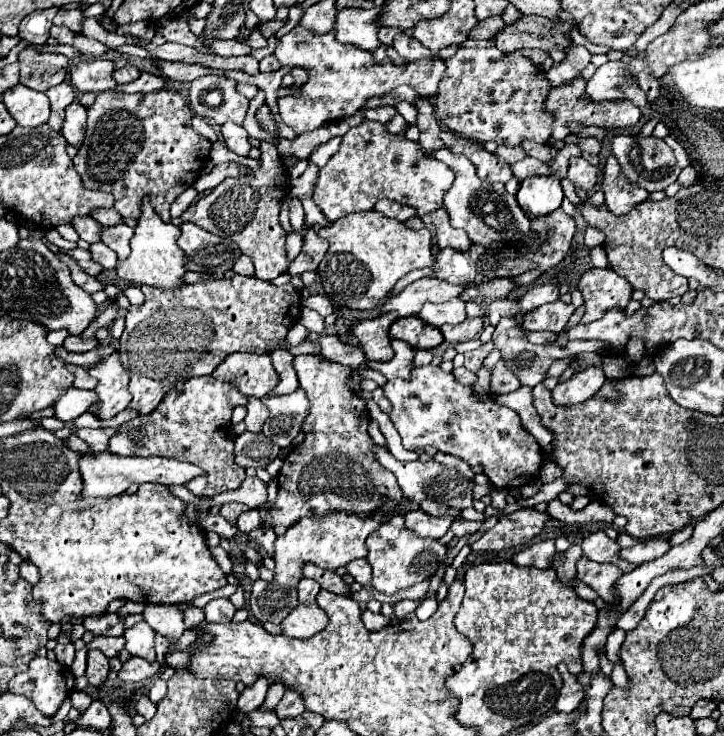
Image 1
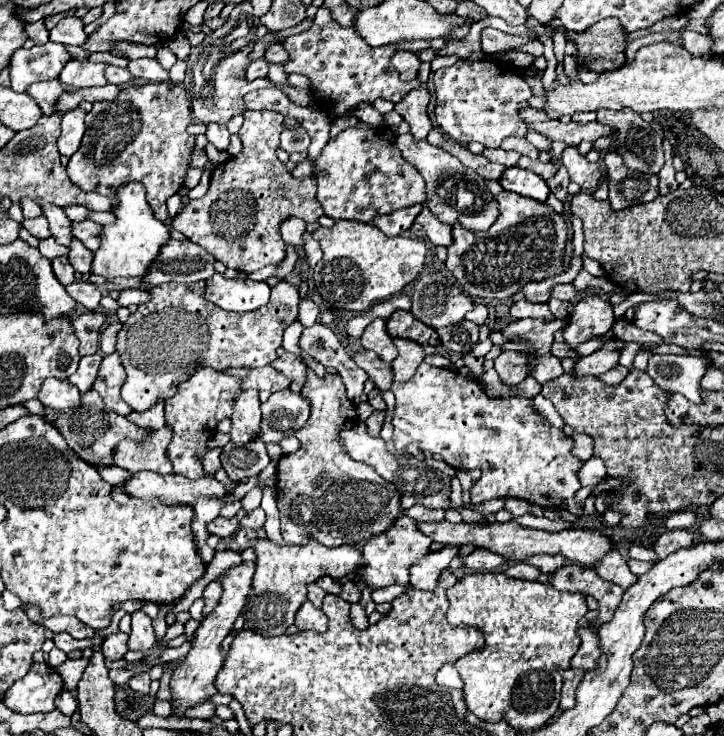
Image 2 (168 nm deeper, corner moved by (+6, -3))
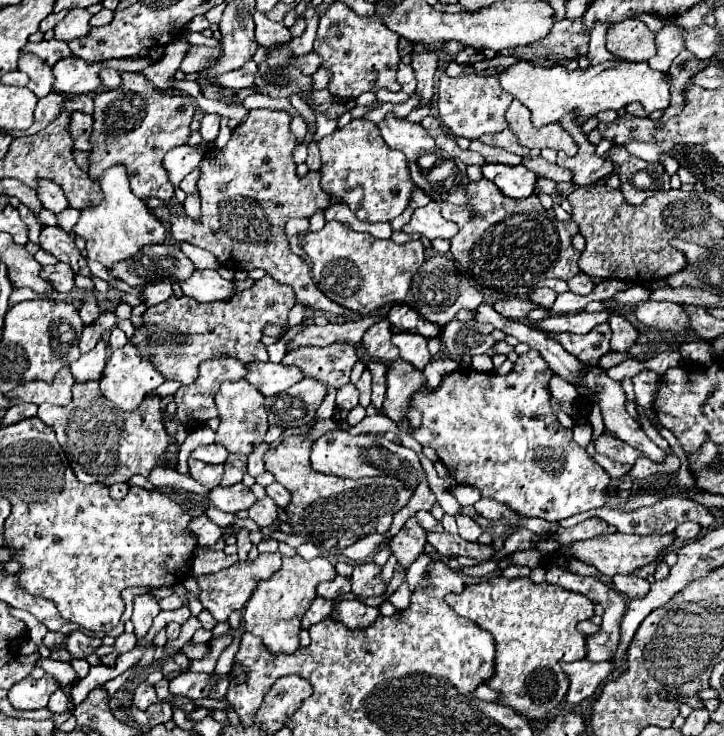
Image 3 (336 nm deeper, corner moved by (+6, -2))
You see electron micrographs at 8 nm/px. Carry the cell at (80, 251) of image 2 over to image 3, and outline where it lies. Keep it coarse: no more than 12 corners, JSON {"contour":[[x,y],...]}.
{"contour":[[43,227],[43,249],[77,275],[91,275],[73,237],[61,227]]}

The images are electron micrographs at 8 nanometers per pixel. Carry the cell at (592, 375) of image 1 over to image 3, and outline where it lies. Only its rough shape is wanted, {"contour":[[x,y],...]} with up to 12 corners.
{"contour":[[609,309],[613,331],[611,351],[627,353],[639,331],[625,317]]}

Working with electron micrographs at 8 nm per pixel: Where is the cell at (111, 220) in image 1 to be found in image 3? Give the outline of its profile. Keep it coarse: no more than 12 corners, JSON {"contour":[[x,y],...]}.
{"contour":[[39,183],[37,193],[45,209],[59,215],[69,207],[61,187]]}

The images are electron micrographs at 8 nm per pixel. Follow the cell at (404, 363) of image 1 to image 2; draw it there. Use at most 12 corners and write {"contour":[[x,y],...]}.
{"contour":[[395,338],[395,380],[407,382],[425,358],[421,344]]}

